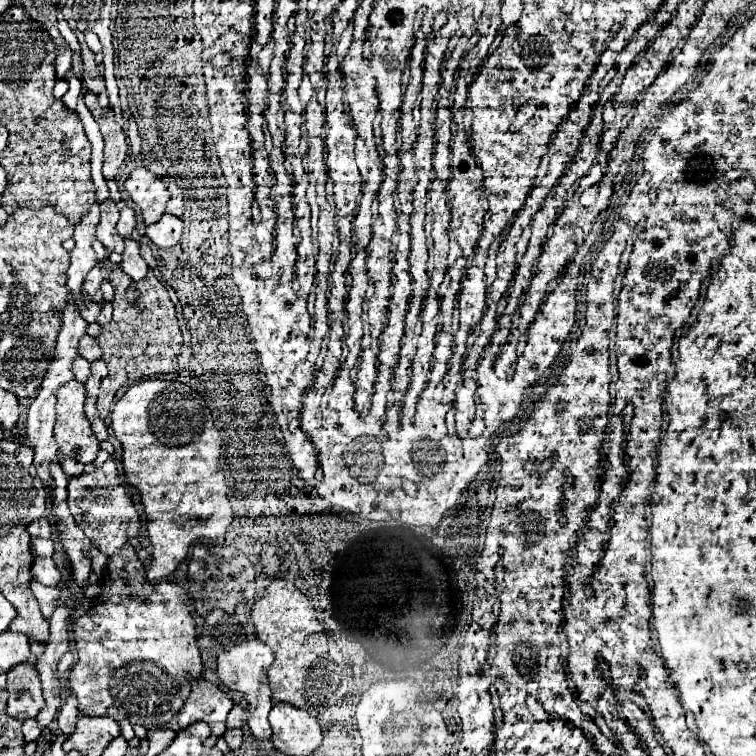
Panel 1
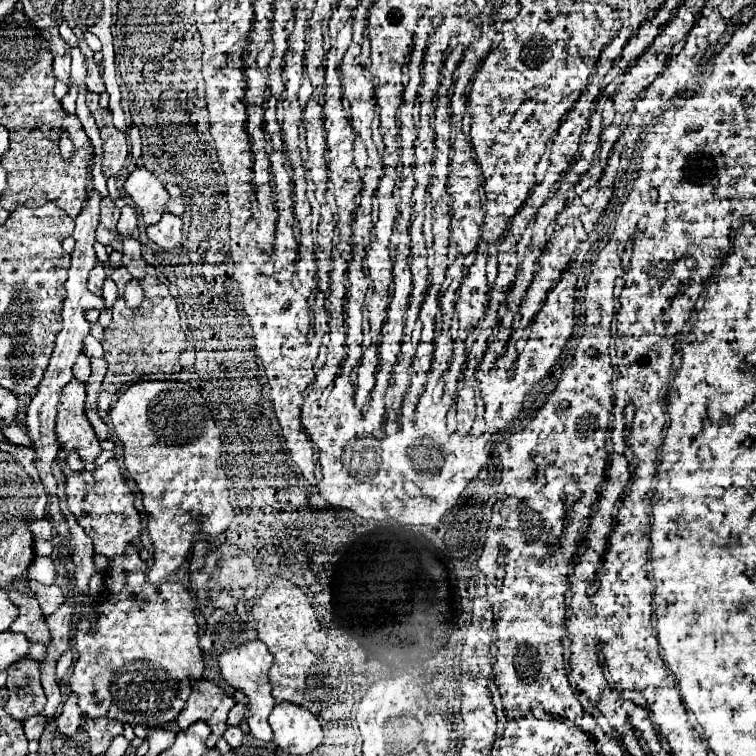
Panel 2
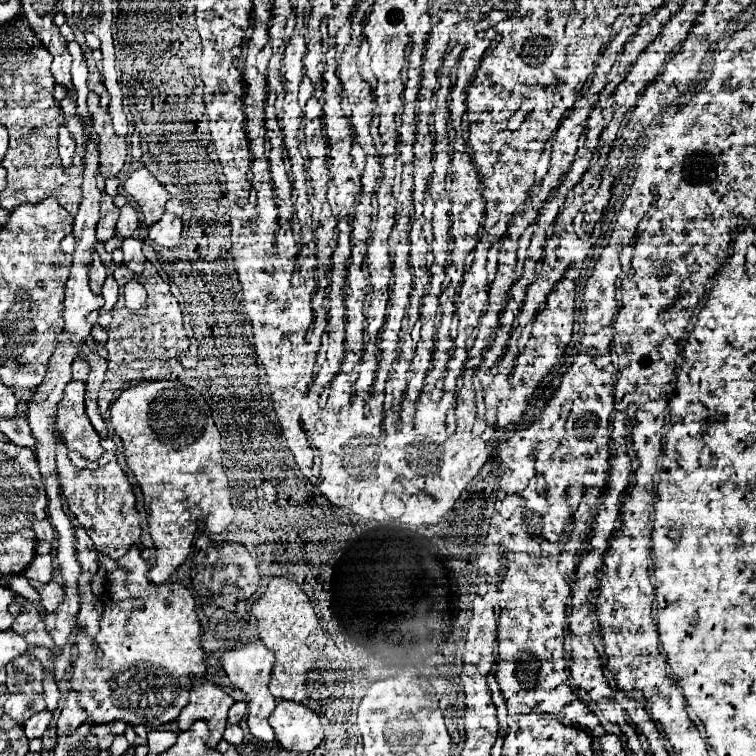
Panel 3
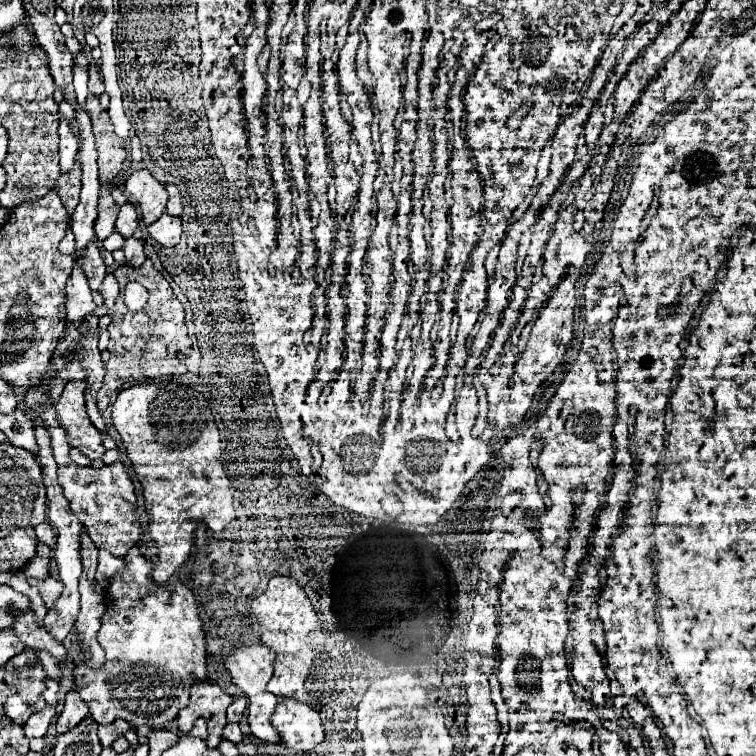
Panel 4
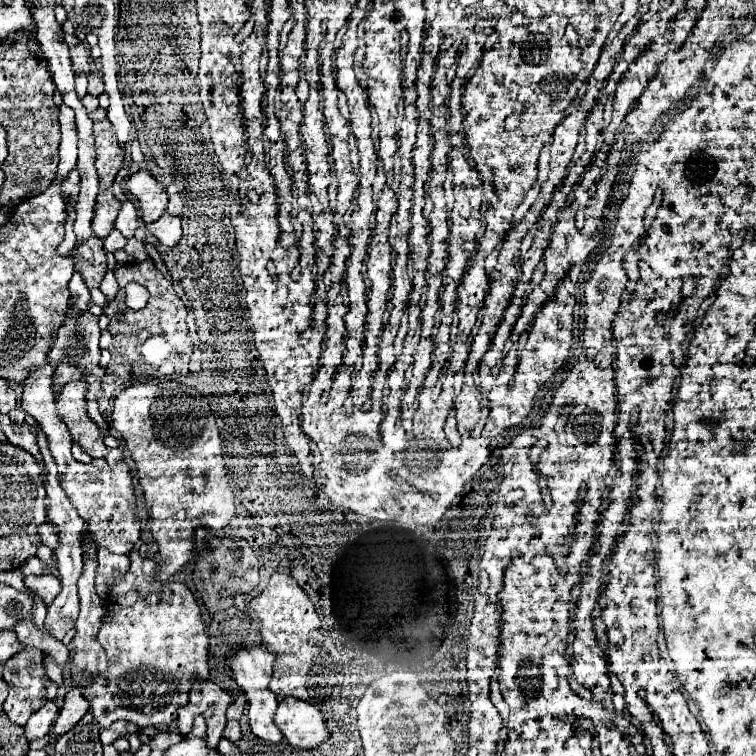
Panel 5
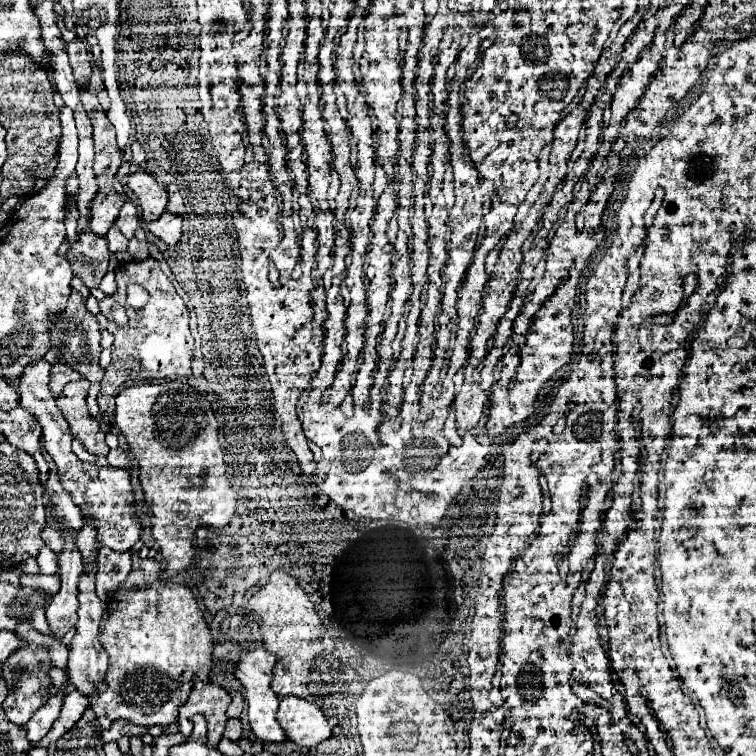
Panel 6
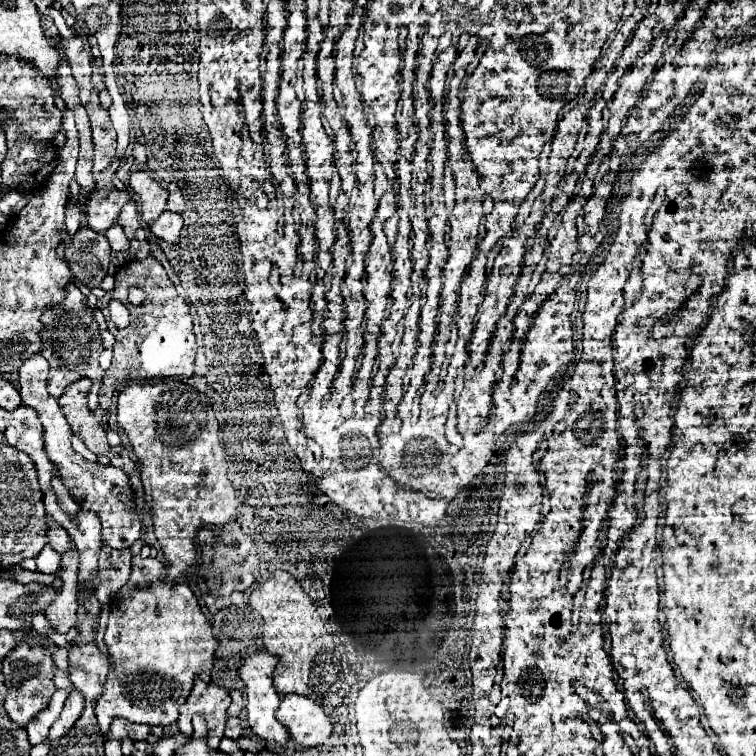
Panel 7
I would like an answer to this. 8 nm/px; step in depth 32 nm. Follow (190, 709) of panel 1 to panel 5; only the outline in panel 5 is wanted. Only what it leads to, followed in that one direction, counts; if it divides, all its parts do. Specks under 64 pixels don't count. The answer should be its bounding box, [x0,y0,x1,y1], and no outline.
[178,680,232,748]

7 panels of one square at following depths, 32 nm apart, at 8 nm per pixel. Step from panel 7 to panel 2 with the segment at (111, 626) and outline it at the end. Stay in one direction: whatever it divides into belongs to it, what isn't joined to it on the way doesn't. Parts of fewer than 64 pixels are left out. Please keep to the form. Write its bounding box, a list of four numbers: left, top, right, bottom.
[68,548,204,728]

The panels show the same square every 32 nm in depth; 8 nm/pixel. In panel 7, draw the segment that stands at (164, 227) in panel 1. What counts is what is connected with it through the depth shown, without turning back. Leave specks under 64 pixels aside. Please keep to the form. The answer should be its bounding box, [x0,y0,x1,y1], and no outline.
[148,212,182,244]

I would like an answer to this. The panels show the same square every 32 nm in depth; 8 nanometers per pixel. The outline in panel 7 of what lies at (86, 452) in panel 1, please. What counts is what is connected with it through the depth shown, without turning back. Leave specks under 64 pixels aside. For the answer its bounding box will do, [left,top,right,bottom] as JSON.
[58,378,110,454]

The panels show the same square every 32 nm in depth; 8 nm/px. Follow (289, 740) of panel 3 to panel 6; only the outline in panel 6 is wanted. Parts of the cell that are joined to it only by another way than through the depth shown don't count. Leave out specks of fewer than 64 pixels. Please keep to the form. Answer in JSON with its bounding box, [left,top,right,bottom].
[276,696,332,748]

